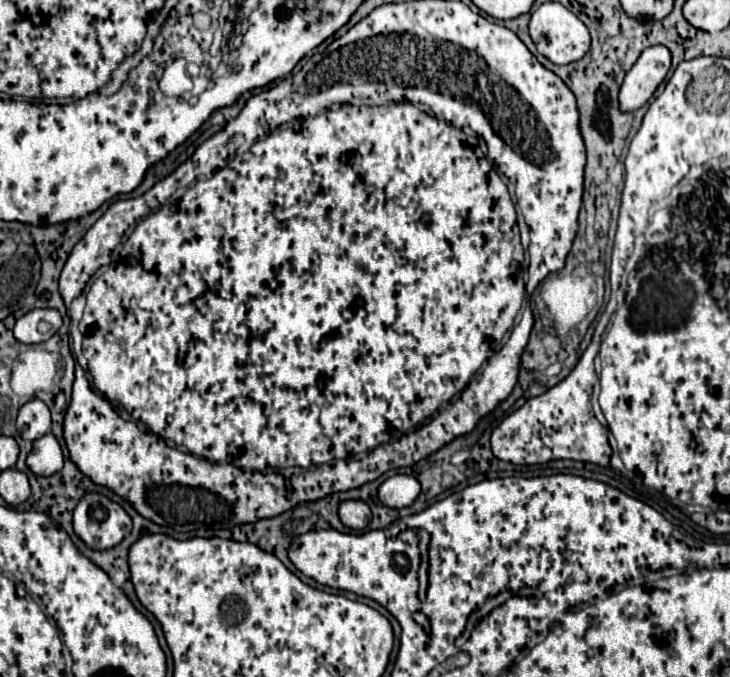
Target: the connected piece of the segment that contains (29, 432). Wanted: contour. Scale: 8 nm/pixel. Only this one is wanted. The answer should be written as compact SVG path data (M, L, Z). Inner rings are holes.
M41 400L27 402L17 416L17 432L23 440L37 440L45 436L51 428L51 412Z

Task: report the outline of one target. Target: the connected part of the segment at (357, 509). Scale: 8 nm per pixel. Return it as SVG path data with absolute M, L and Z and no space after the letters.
M347 500L339 504L339 518L351 530L365 530L371 522L371 510L361 500Z

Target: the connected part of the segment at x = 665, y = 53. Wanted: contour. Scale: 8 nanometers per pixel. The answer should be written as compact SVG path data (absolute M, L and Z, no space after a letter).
M665 46L647 48L635 66L627 72L619 88L621 112L635 112L641 108L665 80L671 66L671 52Z

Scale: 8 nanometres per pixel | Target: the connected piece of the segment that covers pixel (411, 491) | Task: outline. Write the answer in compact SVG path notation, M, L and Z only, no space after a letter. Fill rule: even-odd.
M397 474L387 478L379 490L377 490L377 498L389 506L389 508L405 508L411 506L413 500L417 498L421 486L413 476L405 476L405 474Z

